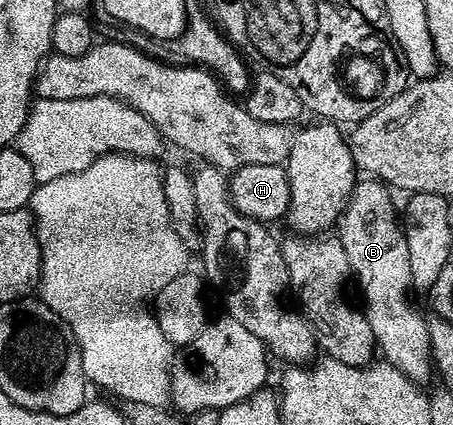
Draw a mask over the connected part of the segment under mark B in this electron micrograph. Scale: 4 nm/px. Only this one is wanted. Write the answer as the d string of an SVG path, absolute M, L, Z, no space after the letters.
M358 180L345 210L341 212L335 233L347 251L352 280L357 280L361 288L361 297L365 300L363 312L367 323L371 323L371 335L380 356L417 385L424 386L425 380L435 373L429 321L409 302L413 283L411 262L407 255L405 231L399 220L399 209L393 206L392 195L390 186L384 181Z

